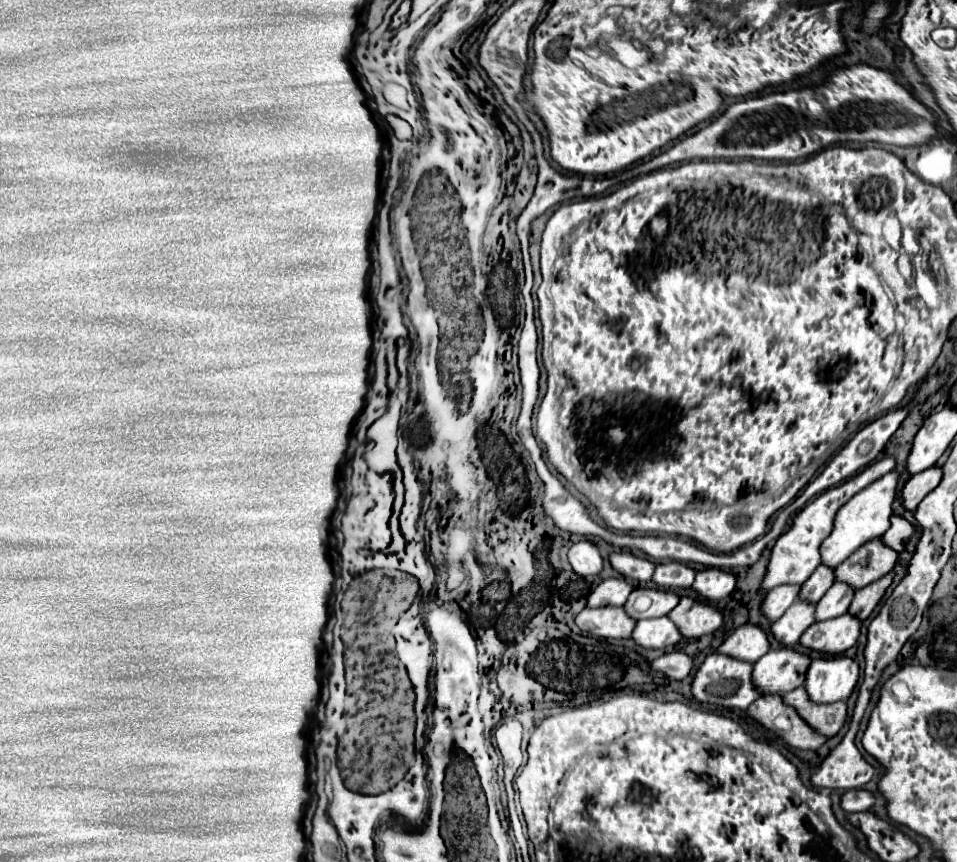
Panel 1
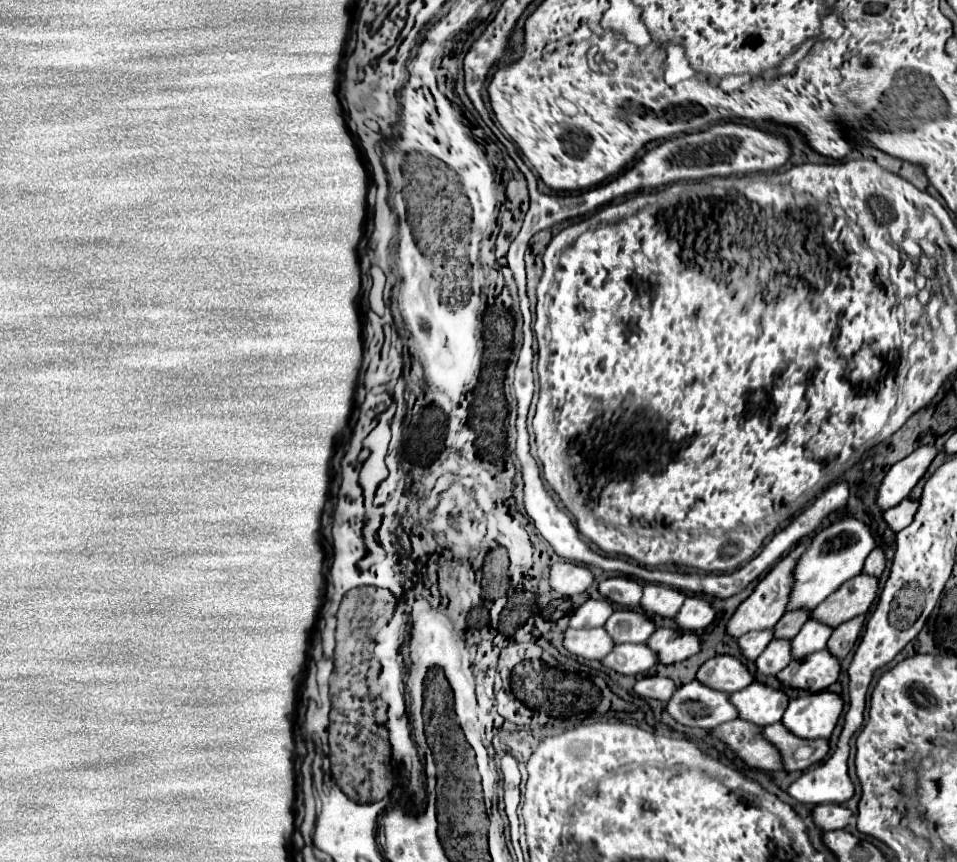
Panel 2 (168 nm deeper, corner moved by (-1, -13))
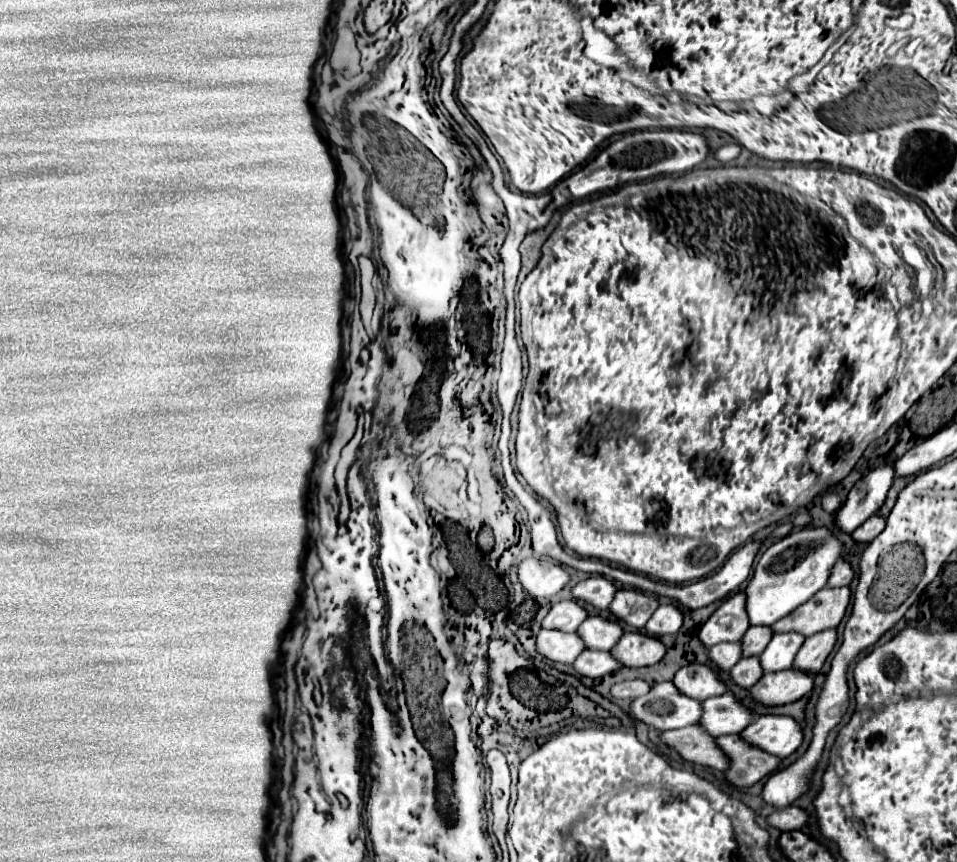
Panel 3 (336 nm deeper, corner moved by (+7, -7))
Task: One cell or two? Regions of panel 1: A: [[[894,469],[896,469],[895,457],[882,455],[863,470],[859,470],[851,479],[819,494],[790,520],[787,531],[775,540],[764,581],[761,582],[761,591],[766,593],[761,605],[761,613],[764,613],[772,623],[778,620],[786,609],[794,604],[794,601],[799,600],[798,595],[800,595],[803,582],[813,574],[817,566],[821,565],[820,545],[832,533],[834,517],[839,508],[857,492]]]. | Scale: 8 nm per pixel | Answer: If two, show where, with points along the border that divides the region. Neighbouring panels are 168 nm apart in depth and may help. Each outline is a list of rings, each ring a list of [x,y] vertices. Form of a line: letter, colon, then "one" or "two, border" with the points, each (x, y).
A: two, border (801, 584), (776, 585), (766, 593)

